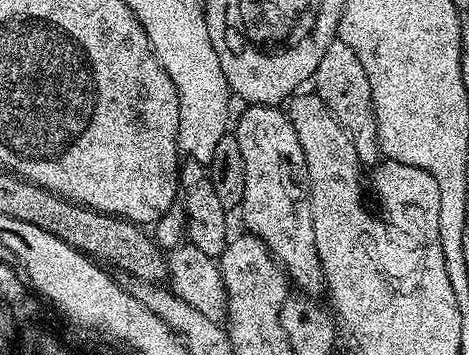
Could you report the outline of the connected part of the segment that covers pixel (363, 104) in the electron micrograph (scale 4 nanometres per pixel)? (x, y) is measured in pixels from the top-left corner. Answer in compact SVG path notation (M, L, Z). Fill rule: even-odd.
M337 40L329 44L329 48L325 48L325 56L321 56L321 64L317 64L313 90L325 104L327 111L342 124L343 131L351 137L360 163L378 163L381 151L373 108L373 88L369 88L369 76L365 76L365 68L361 68L361 60L357 60L357 52L353 52L349 44Z

